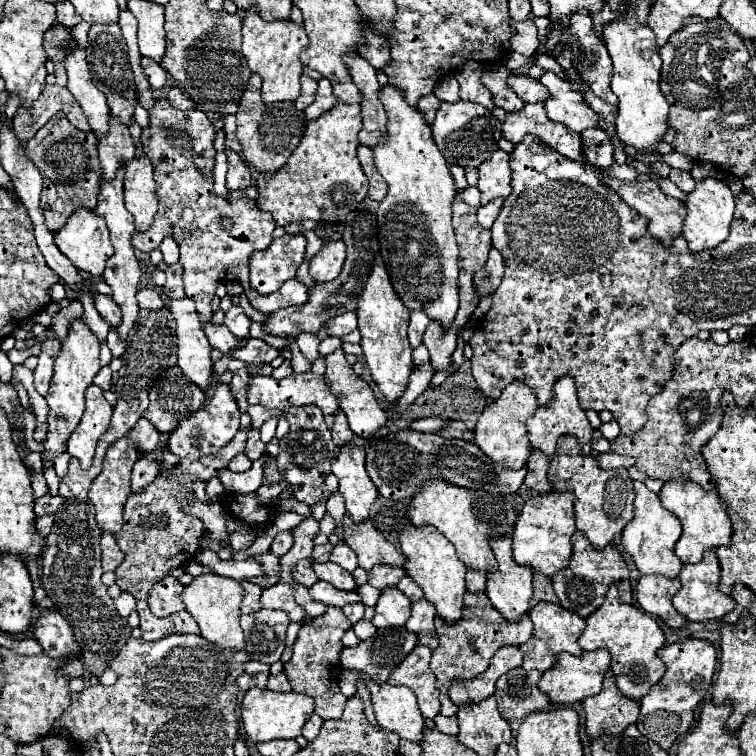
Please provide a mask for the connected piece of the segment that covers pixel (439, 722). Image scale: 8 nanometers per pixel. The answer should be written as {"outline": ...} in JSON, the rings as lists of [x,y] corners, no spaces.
{"outline":[[[438,715],[434,719],[436,723],[436,729],[450,735],[450,737],[456,737],[458,735],[458,719],[456,717],[444,717],[444,715]]]}

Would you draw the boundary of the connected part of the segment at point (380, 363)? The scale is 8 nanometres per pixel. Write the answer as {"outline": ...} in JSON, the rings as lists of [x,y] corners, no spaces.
{"outline":[[[376,257],[372,273],[364,285],[364,291],[360,293],[356,315],[358,315],[358,329],[362,333],[360,345],[364,349],[366,365],[382,393],[382,401],[392,405],[406,391],[408,377],[412,373],[412,347],[406,337],[410,311],[402,305],[400,297],[396,297],[396,293],[390,285],[384,261],[380,257]]]}

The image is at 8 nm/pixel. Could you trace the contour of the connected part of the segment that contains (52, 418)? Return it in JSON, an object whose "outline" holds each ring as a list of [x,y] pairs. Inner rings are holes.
{"outline":[[[82,319],[74,321],[70,325],[68,337],[62,341],[62,351],[60,351],[58,359],[54,361],[54,377],[50,381],[50,391],[46,395],[50,413],[48,413],[46,441],[42,441],[44,451],[40,451],[40,457],[48,467],[52,467],[54,459],[66,451],[66,441],[68,441],[70,433],[78,427],[78,423],[84,415],[84,401],[86,401],[84,393],[94,383],[94,377],[102,367],[98,349],[100,349],[100,341],[90,331],[90,327]]]}

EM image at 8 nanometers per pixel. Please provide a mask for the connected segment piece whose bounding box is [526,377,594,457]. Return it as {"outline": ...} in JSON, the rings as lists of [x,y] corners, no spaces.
{"outline":[[[562,377],[556,381],[554,385],[554,399],[548,403],[548,407],[538,407],[538,411],[526,421],[526,427],[528,427],[528,439],[530,439],[530,445],[540,449],[544,455],[552,457],[554,455],[554,447],[556,447],[556,441],[562,437],[562,435],[574,435],[578,441],[580,441],[580,447],[582,447],[582,455],[590,455],[592,453],[592,425],[584,413],[584,409],[580,407],[578,403],[578,395],[576,387],[572,377]]]}

